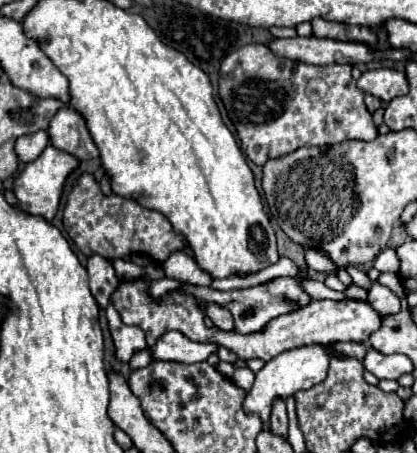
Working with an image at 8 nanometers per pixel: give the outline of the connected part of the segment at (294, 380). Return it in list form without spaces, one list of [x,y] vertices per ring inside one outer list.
[[[311,344],[311,346],[299,346],[295,350],[287,350],[279,356],[275,356],[273,360],[269,360],[257,374],[255,374],[255,384],[253,388],[247,392],[247,398],[243,402],[245,412],[249,414],[259,414],[263,422],[269,420],[271,416],[271,406],[273,400],[277,396],[287,398],[293,396],[297,390],[307,390],[319,382],[323,382],[327,378],[327,370],[329,370],[329,362],[331,358],[345,358],[343,354],[333,352],[331,344]]]

